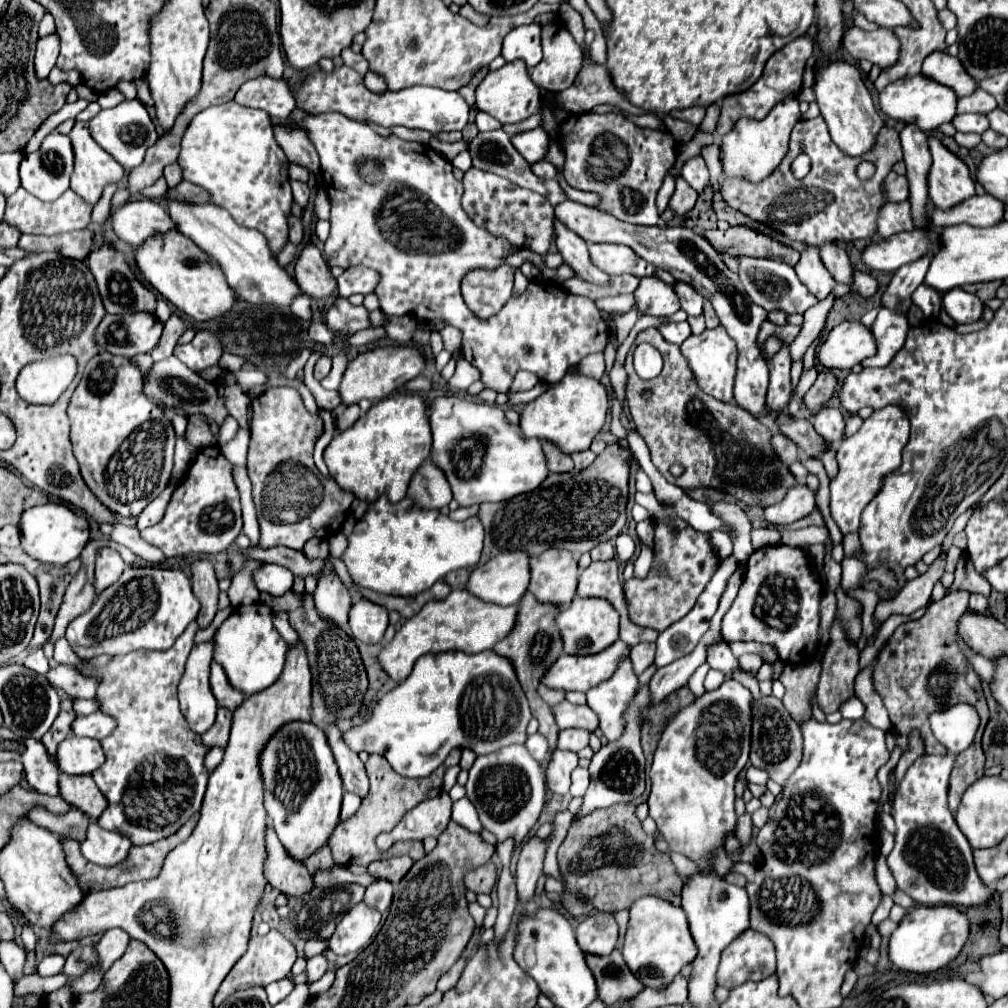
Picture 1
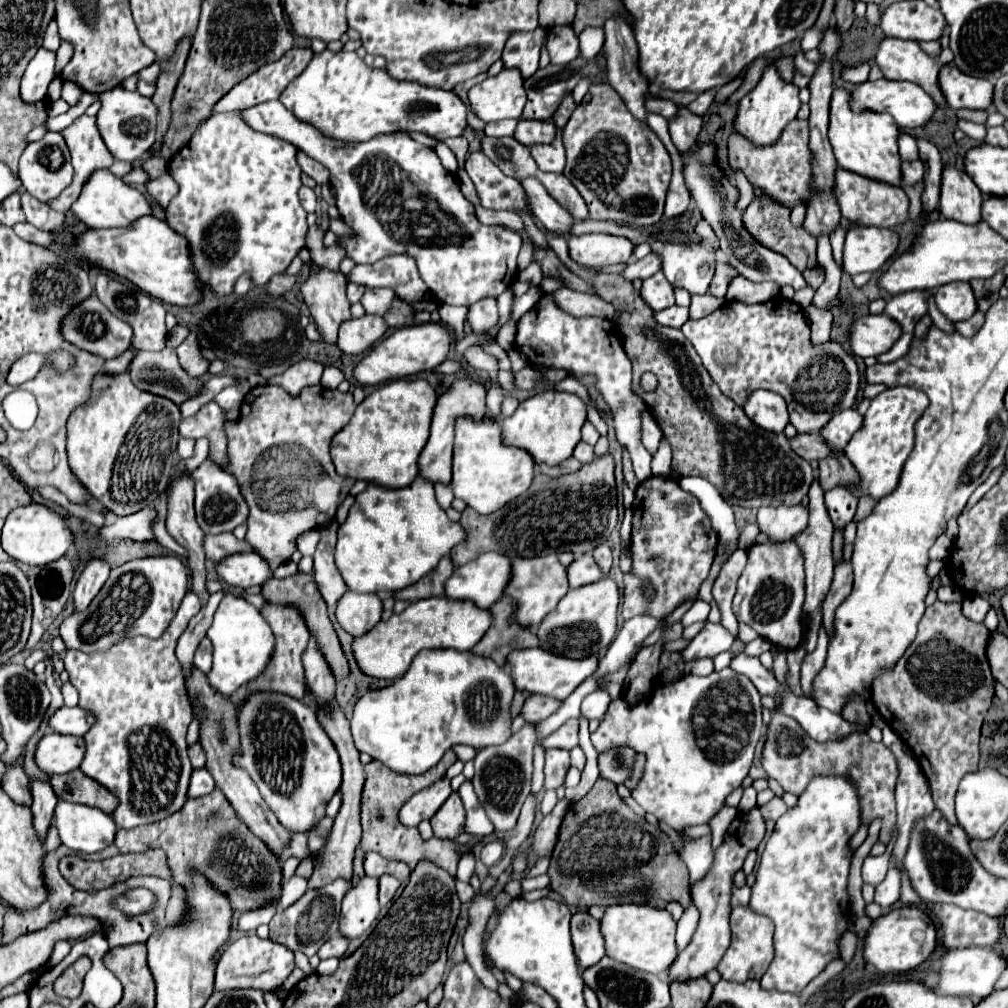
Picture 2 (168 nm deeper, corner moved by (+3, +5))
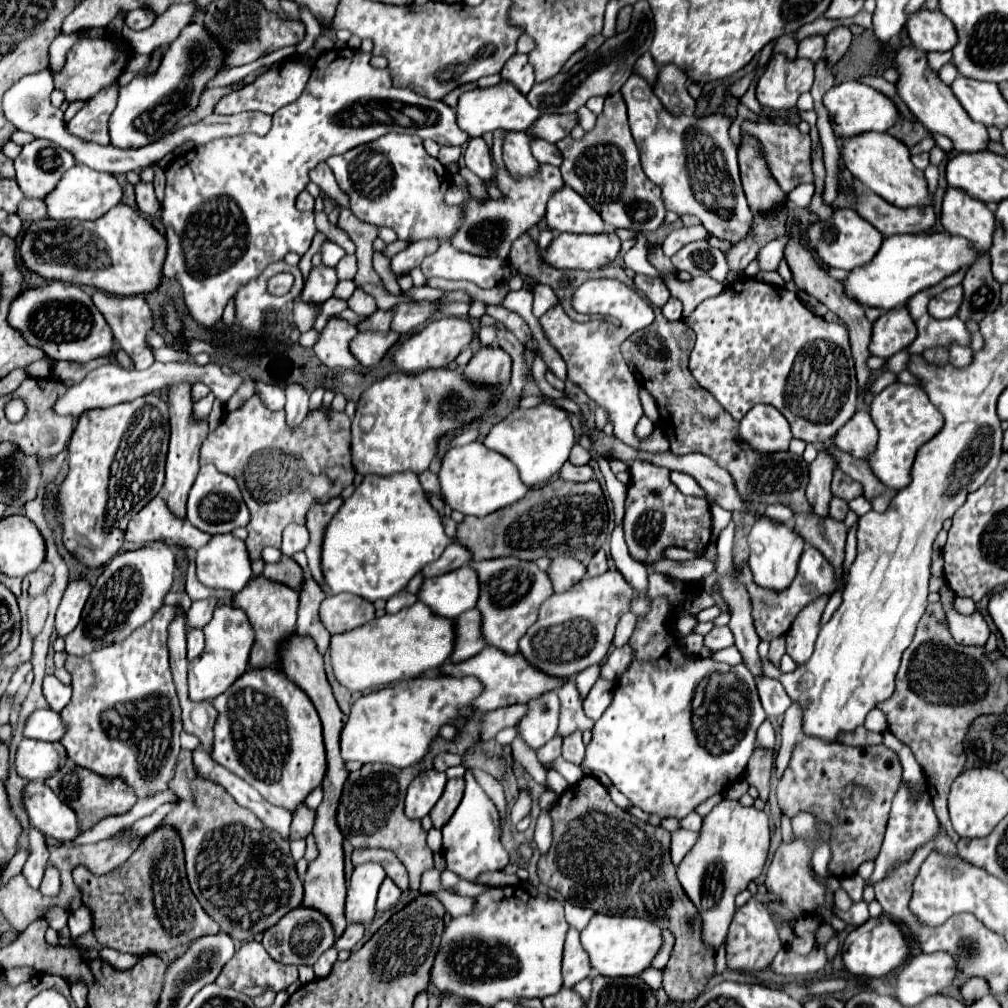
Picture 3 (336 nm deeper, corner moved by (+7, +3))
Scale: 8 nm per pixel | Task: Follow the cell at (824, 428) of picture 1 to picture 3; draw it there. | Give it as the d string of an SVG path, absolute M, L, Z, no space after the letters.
M859 408L855 416L835 434L835 444L839 450L849 452L857 458L869 458L877 446L877 428L867 410Z

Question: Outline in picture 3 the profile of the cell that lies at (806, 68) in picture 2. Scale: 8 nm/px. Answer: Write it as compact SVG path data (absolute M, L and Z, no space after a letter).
M807 36L799 42L799 58L809 58L817 62L823 56L825 36Z

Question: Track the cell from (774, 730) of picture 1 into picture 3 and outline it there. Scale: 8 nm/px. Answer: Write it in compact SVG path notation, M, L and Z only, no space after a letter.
M807 736L795 746L791 762L777 784L777 800L787 818L809 812L817 822L833 828L829 836L829 874L849 878L857 874L863 862L875 860L879 854L897 784L901 784L901 764L893 750L885 746L855 748Z

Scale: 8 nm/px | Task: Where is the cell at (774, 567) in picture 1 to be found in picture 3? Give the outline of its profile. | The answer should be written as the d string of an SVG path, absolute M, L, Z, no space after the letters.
M807 546L803 556L801 556L801 562L799 562L799 570L797 570L797 576L793 580L793 584L783 590L783 592L775 592L775 590L765 590L765 588L759 588L757 584L753 584L753 578L751 578L751 572L749 568L745 566L743 570L739 570L739 578L745 582L749 594L751 594L751 600L753 600L753 618L755 618L755 630L759 634L761 640L773 640L777 636L783 636L787 634L787 630L791 628L793 620L797 618L797 614L807 606L811 604L813 600L817 600L819 596L823 594L833 594L835 588L837 588L837 580L835 580L835 568L829 564L829 560L825 560L825 556L813 548L813 546Z

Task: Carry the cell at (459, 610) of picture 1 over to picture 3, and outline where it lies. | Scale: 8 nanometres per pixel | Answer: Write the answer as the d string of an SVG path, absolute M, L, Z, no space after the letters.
M415 602L399 610L397 614L385 614L381 618L353 628L345 634L331 636L331 666L337 682L351 692L363 692L371 688L383 688L397 680L419 678L449 658L453 652L453 620L435 616L423 602Z

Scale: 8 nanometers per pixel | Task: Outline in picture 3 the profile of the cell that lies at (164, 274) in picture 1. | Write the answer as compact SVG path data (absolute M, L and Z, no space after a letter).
M117 204L101 220L53 220L33 222L19 244L19 256L29 272L63 280L115 296L151 292L161 282L165 262L165 238L131 206Z

